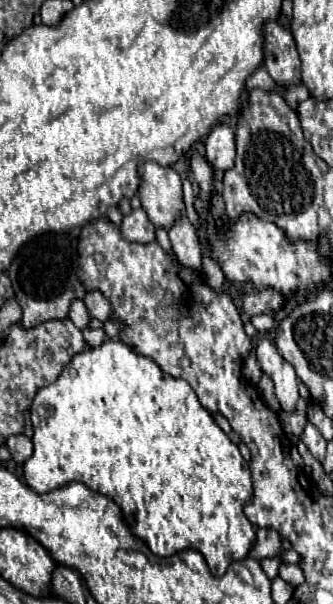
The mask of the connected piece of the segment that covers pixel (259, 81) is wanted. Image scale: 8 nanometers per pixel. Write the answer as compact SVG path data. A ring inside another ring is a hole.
M263 66L247 78L247 90L253 90L253 88L261 88L265 92L273 92L275 90L275 82L271 80L271 76L267 74L267 70Z

